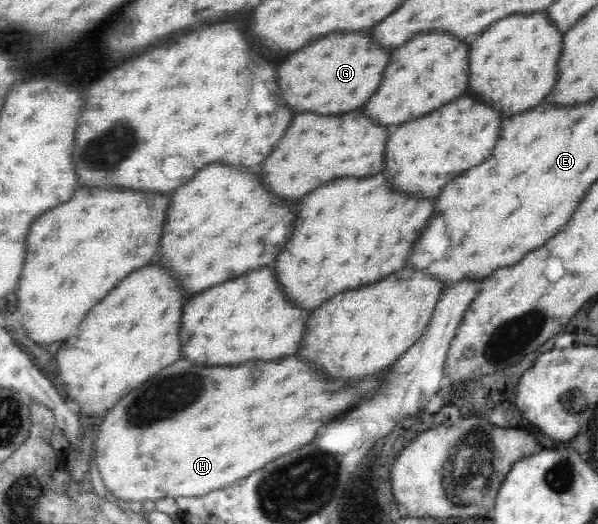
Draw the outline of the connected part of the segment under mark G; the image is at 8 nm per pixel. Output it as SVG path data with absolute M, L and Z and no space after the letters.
M333 33L313 45L303 47L295 55L291 55L285 63L281 63L281 89L285 89L285 101L293 105L293 111L297 109L317 109L317 113L331 113L327 116L338 116L333 113L345 113L345 109L357 109L357 105L367 103L367 99L373 95L377 85L381 83L381 73L389 61L389 53L383 51L379 45L371 43L369 35L365 33Z

